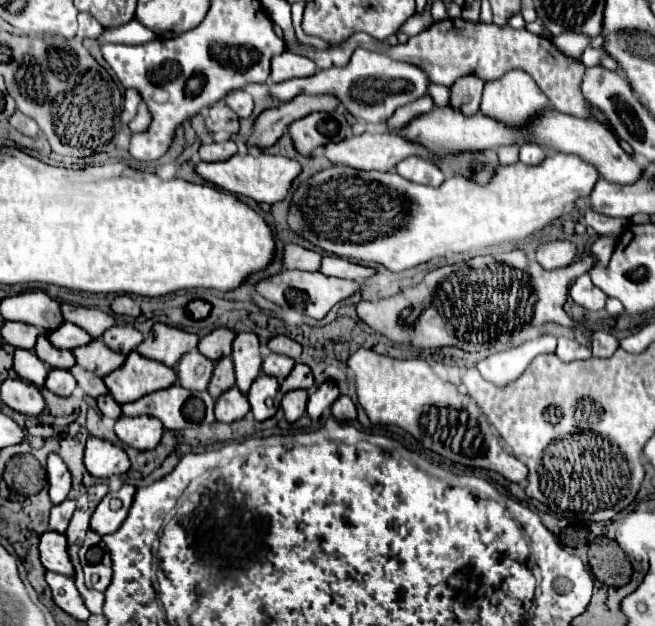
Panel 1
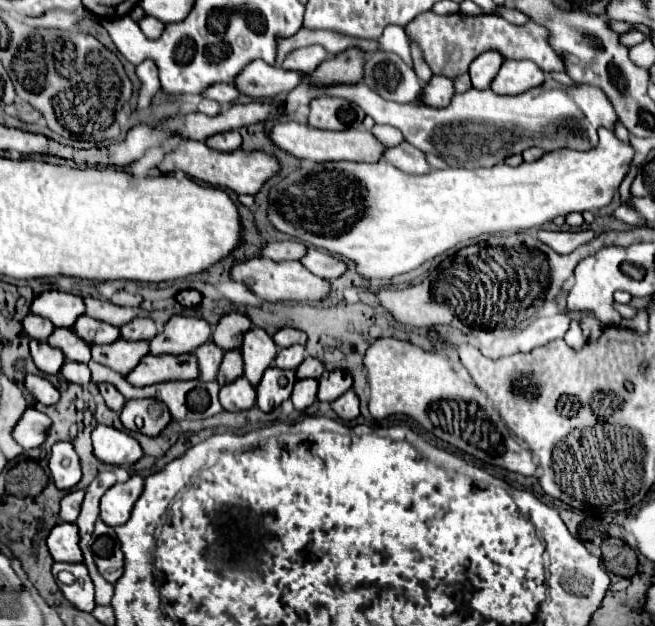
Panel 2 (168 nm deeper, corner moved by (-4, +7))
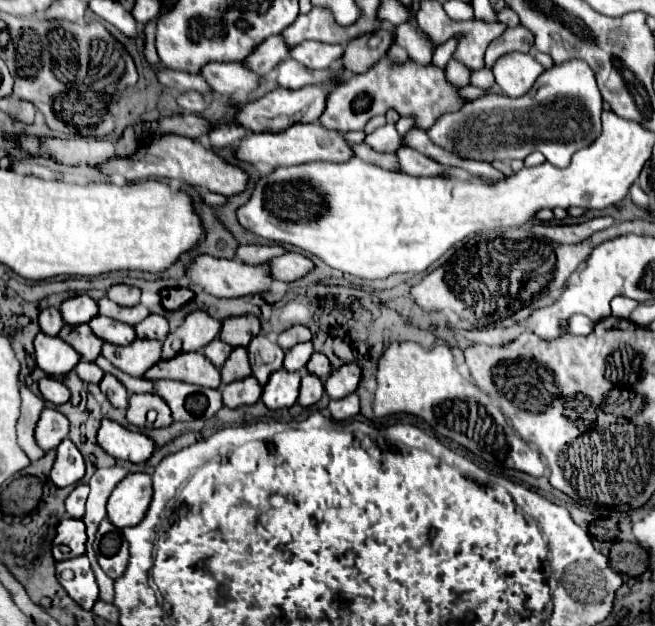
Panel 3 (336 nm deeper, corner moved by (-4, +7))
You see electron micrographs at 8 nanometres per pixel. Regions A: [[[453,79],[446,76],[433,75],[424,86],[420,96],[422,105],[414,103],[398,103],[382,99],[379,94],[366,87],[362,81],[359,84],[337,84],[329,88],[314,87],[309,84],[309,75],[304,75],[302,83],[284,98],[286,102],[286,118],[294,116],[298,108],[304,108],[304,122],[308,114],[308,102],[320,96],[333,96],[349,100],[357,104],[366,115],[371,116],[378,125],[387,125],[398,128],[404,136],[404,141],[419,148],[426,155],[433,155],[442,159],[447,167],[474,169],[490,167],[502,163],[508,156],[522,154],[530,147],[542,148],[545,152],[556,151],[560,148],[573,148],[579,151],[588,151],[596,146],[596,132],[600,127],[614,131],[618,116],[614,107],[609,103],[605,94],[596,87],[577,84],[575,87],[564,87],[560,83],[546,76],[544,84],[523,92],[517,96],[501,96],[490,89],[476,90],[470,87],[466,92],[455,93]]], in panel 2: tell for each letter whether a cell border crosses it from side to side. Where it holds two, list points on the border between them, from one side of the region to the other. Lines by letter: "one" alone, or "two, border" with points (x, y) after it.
A: two, border (454, 92), (444, 107), (437, 108), (422, 105)

